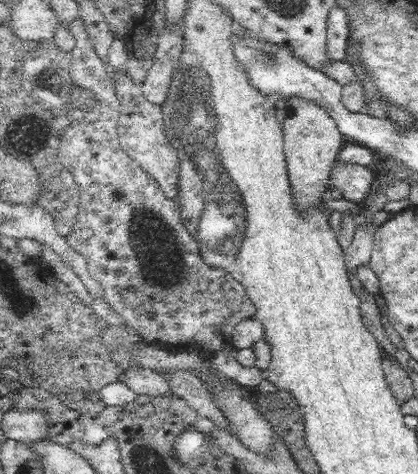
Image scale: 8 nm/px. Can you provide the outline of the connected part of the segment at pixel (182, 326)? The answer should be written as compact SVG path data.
M80 19L78 22L69 22L68 27L70 28L71 34L76 38L76 45L72 50L72 64L63 69L62 72L69 74L70 81L75 83L80 91L87 88L87 91L91 94L91 101L98 111L98 118L96 122L89 123L78 116L76 122L64 124L61 128L58 159L64 168L67 168L67 170L71 172L81 192L79 215L77 216L76 224L73 226L71 233L65 238L67 244L71 245L76 252L79 252L79 254L85 258L89 274L91 274L91 277L97 279L97 281L101 283L101 287L103 287L103 294L106 302L109 303L111 308L125 320L126 324L131 326L133 331L149 345L155 345L171 352L197 354L206 360L208 360L217 349L229 348L229 351L233 352L233 355L235 355L238 348L232 345L233 330L235 330L235 326L237 326L238 322L253 318L256 311L255 306L253 306L251 299L247 296L244 286L240 282L237 282L233 275L229 275L227 270L220 267L207 267L207 264L205 264L200 254L202 246L197 245L197 242L191 238L192 235L189 234L189 230L187 230L187 228L183 226L183 222L181 222L179 204L170 200L161 189L161 185L157 184L156 180L122 149L118 139L120 101L114 91L114 81L107 73L107 69L103 65L103 60L97 55L91 37L89 37L87 30L85 30L85 25L83 25L83 19Z

